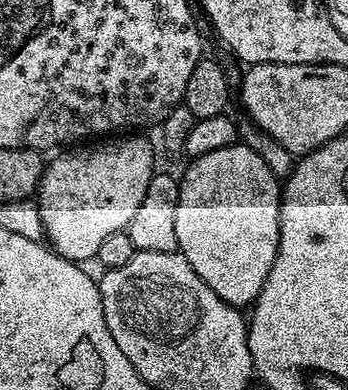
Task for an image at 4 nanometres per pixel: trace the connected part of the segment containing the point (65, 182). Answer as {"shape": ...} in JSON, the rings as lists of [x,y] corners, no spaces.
{"shape":[[[118,135],[113,139],[102,139],[97,143],[87,144],[85,147],[74,147],[54,156],[58,155],[59,157],[54,157],[51,161],[49,158],[48,164],[43,168],[42,181],[36,194],[40,219],[46,232],[45,240],[49,248],[64,259],[86,263],[89,257],[90,260],[97,258],[100,243],[104,243],[108,235],[129,230],[132,215],[136,215],[137,209],[140,208],[144,191],[148,191],[148,183],[156,172],[154,149],[142,135]]]}

